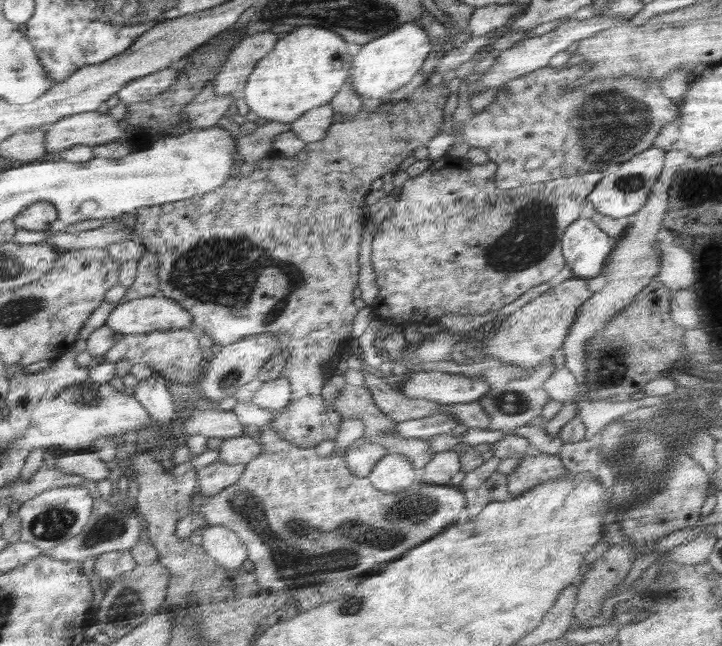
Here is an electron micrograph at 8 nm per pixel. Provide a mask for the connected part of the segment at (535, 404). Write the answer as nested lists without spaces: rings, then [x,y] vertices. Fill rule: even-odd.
[[[547,360],[541,363],[533,374],[490,390],[478,401],[484,411],[490,415],[490,425],[486,430],[509,432],[519,427],[528,426],[533,419],[541,414],[542,408],[551,402],[550,396],[543,390],[543,385],[556,370],[554,362]]]

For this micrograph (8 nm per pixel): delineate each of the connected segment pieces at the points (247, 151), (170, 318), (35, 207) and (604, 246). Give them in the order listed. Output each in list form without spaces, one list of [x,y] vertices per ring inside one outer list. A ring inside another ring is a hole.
[[[258,121],[258,127],[254,132],[238,139],[239,160],[249,163],[250,166],[257,166],[271,149],[274,138],[282,132],[290,132],[290,125],[278,121]]]
[[[146,296],[119,302],[104,322],[117,336],[192,327],[192,313],[168,297]]]
[[[40,201],[25,208],[12,219],[12,222],[14,222],[16,229],[47,231],[52,226],[57,225],[58,218],[59,209],[55,207],[55,204]]]
[[[578,217],[561,238],[561,251],[566,267],[583,279],[598,276],[619,238],[608,236],[589,218]]]

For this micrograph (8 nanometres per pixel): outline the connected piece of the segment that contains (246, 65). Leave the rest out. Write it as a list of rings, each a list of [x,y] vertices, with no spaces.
[[[266,30],[238,42],[213,79],[214,91],[234,98],[241,96],[256,63],[274,48],[278,39],[278,34]]]

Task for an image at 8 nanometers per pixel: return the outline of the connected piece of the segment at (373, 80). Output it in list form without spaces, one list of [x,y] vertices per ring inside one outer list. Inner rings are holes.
[[[410,21],[400,25],[392,32],[363,44],[359,52],[353,56],[348,74],[348,77],[352,77],[352,87],[362,98],[386,98],[411,82],[428,53],[432,51],[432,46],[430,34],[422,21]]]

